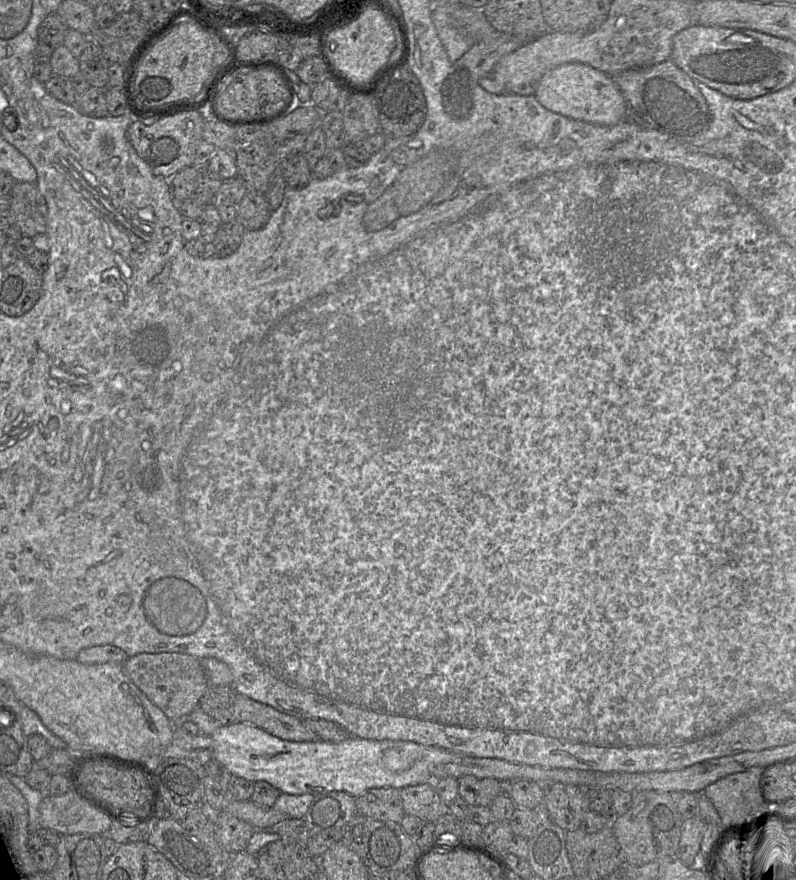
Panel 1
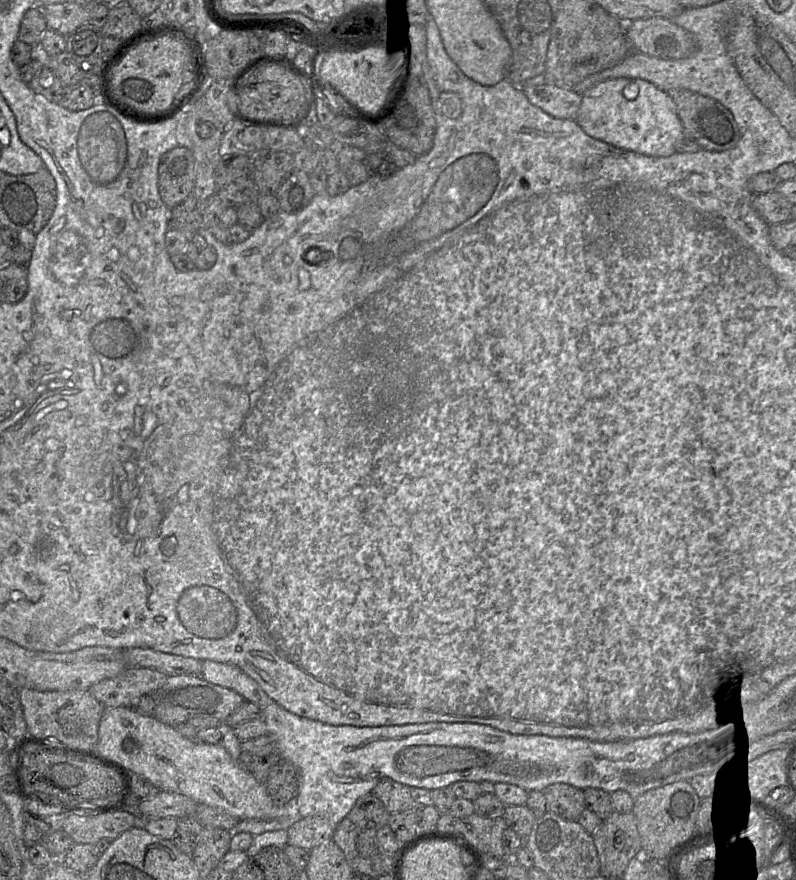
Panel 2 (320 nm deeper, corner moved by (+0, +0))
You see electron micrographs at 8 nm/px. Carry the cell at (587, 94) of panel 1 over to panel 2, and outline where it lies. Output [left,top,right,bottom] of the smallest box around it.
[575,79,684,156]

